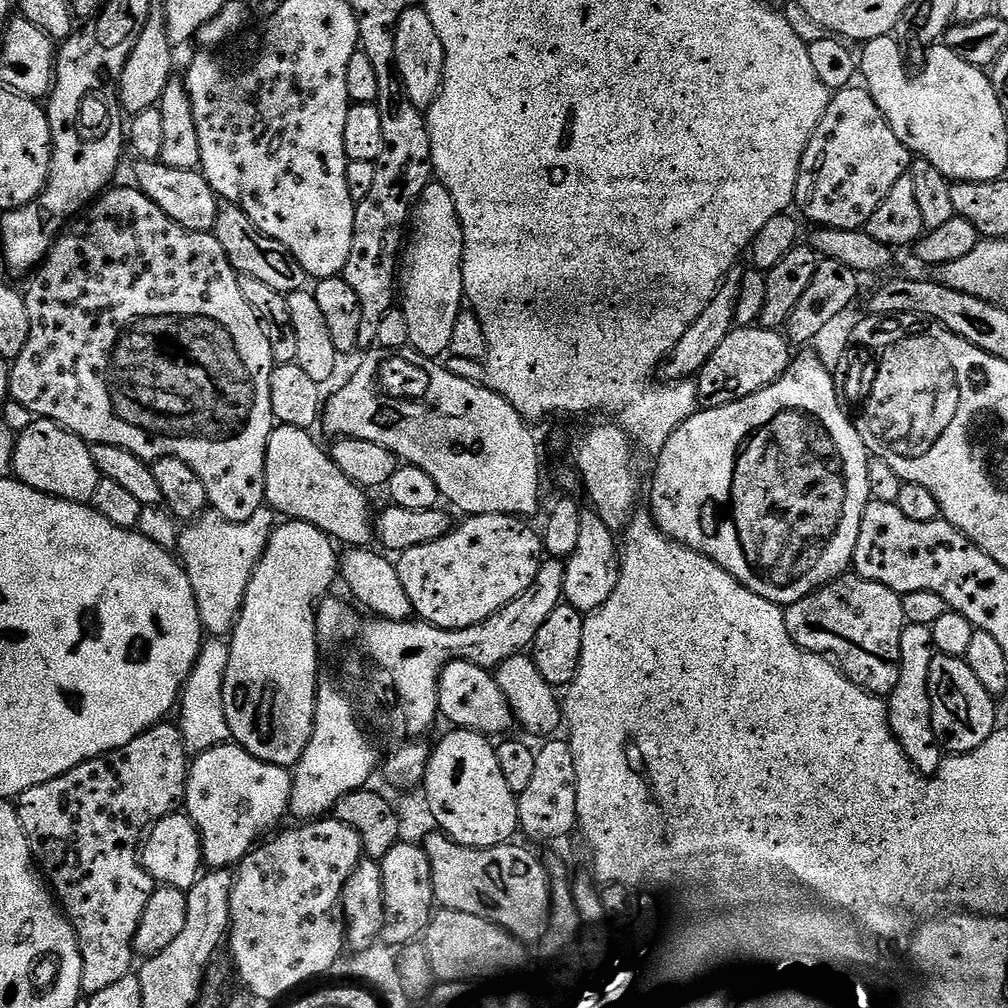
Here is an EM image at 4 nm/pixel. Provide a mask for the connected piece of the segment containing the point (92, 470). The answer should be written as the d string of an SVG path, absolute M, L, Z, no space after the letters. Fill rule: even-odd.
M39 418L33 419L26 430L18 433L12 472L15 479L34 490L79 504L92 501L101 477L98 466L94 466L91 447L85 440L78 438L73 432L67 432L61 424L55 424L53 420Z

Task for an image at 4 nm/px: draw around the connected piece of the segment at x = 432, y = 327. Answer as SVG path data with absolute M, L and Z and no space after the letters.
M439 182L425 186L412 209L410 228L398 264L398 307L406 314L411 351L440 358L452 347L454 322L466 304L462 282L464 228L450 190Z

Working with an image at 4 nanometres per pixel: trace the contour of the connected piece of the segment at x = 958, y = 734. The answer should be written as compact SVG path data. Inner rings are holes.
M940 652L930 662L930 682L928 683L932 699L932 722L941 733L953 736L965 749L977 748L986 738L997 731L996 704L989 685L983 684L980 676L964 656L952 656L949 652Z

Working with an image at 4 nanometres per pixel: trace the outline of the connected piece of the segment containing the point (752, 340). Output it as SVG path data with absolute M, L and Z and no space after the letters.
M763 326L733 327L722 346L710 354L706 366L702 366L695 377L699 399L717 405L746 398L773 384L784 374L793 359L793 345L783 331Z

